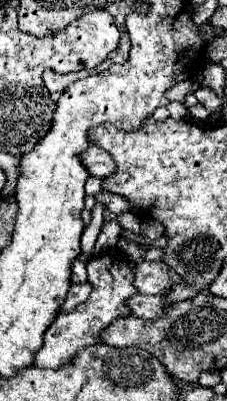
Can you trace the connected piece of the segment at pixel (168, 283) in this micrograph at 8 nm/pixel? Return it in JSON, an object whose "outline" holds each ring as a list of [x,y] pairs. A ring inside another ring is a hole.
{"outline":[[[134,261],[132,273],[138,293],[146,295],[162,295],[178,281],[178,275],[172,269],[168,269],[168,265],[152,261],[140,261],[140,263]]]}

